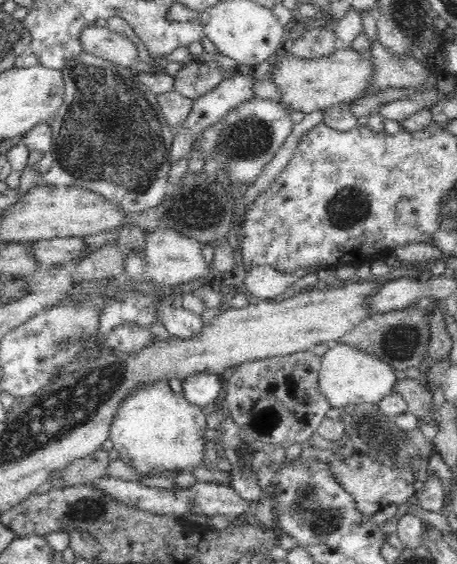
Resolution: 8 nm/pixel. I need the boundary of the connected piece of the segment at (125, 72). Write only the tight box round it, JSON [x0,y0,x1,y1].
[42,53,174,215]

